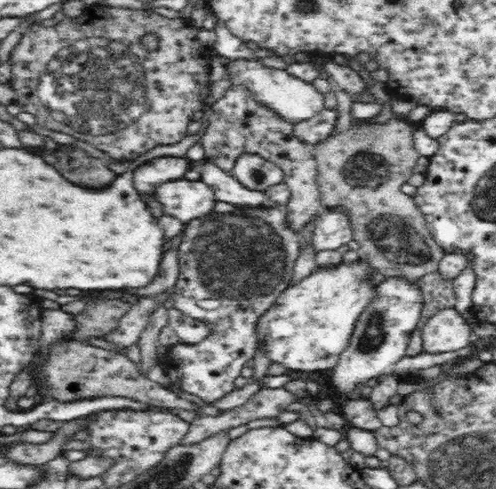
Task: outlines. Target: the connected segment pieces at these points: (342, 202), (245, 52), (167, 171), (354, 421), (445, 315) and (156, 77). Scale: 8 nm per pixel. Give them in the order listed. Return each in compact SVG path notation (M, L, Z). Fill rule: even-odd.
M392 118L384 123L360 121L348 130L336 132L328 138L314 143L315 158L318 162L318 187L320 199L327 207L344 207L354 225L353 239L360 246L360 253L372 263L382 276L403 278L409 284L416 284L433 272L438 271L440 262L447 253L436 243L422 211L413 198L400 189L402 183L414 174L415 162L419 158L414 148L414 128L402 120Z
M219 18L216 21L215 24L215 28L213 29L214 32L216 32L216 42L213 46L213 50L218 52L218 54L220 54L220 56L224 56L224 58L230 58L230 60L256 60L256 61L260 61L261 59L263 59L264 57L268 57L268 56L276 56L276 57L281 57L283 58L283 60L285 62L287 62L287 64L290 63L294 63L294 60L292 57L290 56L279 56L274 54L273 52L270 52L266 49L260 49L257 52L253 52L250 49L248 49L246 47L246 43L243 42L242 40L238 39L237 36L232 35L232 33L230 33L230 31L228 31L228 29L226 28L226 25L224 24L224 22L222 22L222 20L220 20Z
M164 156L154 158L148 164L142 164L134 170L134 184L144 194L154 194L156 186L168 180L184 179L184 174L191 170L192 162L186 157Z
M369 398L352 399L343 404L339 409L339 413L346 420L347 426L368 430L373 433L384 426Z
M446 306L426 321L422 327L421 339L421 348L426 354L446 354L466 348L473 336L470 325L454 306Z
M94 5L84 11L83 16L79 18L64 18L60 24L56 26L46 27L41 24L32 24L24 36L20 39L20 43L12 50L9 62L12 66L11 80L8 84L14 89L17 96L15 104L20 106L21 112L29 112L37 118L39 126L48 128L48 130L56 130L62 134L68 134L74 139L88 141L94 144L98 150L106 152L110 158L116 160L134 160L142 154L146 154L150 148L156 146L174 146L178 142L182 142L186 136L191 136L188 132L188 124L192 120L195 112L203 110L206 98L210 95L209 68L211 62L212 49L204 47L198 41L197 28L187 20L170 19L162 17L154 12L144 12L144 10L130 10L125 7L111 7ZM152 32L160 38L160 51L156 54L146 53L140 45L142 35Z

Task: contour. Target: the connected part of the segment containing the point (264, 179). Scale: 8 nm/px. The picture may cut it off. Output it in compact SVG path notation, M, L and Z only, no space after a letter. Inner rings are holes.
M250 152L238 156L230 173L250 190L265 191L269 186L282 183L284 180L283 170L274 162Z

